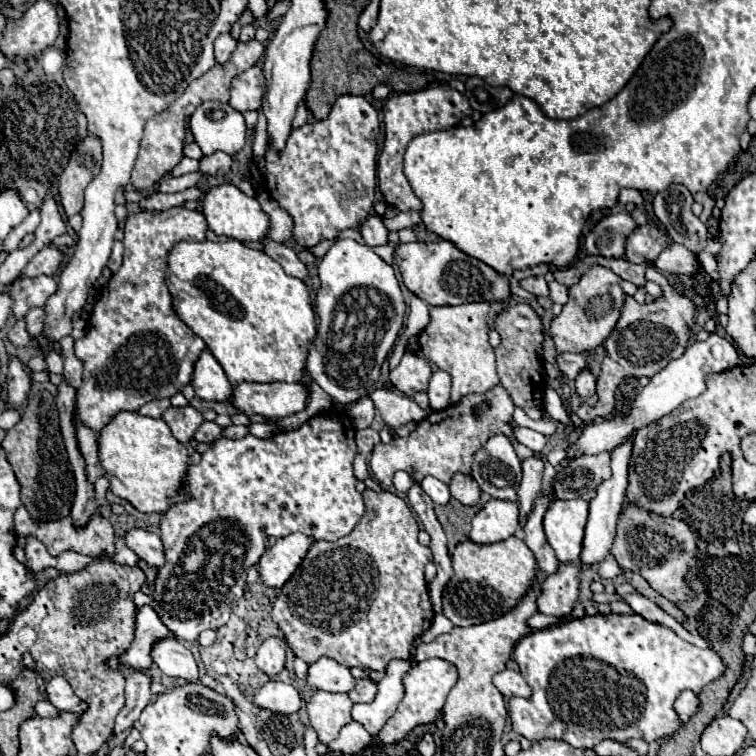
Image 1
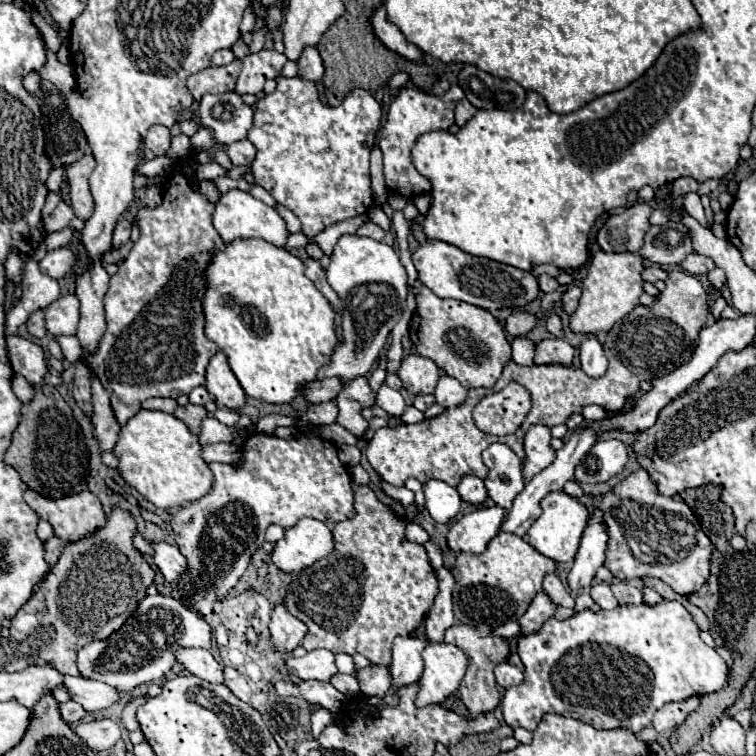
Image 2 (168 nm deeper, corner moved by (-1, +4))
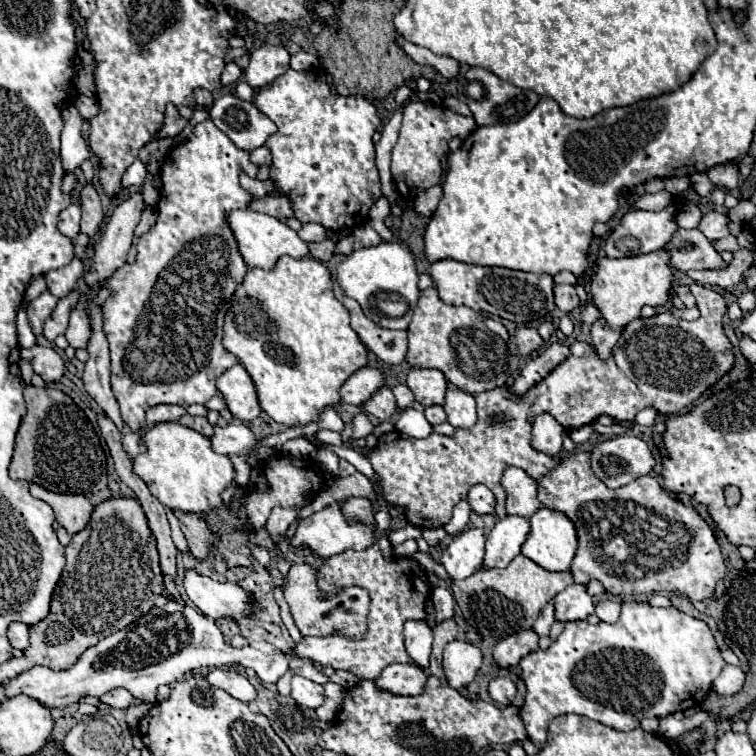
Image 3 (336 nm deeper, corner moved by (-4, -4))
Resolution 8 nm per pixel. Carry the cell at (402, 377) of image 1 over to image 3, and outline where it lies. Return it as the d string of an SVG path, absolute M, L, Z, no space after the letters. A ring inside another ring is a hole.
M412 368L408 374L408 386L416 400L424 406L444 406L448 380L440 370L434 368Z

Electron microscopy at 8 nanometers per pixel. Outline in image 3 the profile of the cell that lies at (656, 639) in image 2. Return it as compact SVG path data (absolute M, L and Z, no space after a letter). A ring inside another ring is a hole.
M624 600L622 602L622 610L620 610L620 618L614 624L598 622L598 624L592 626L586 620L582 620L582 622L568 622L556 642L552 642L546 650L536 650L536 652L528 654L526 658L520 660L518 666L520 666L520 678L526 684L526 698L524 698L524 706L520 708L520 714L522 714L522 720L524 720L528 738L534 742L536 748L542 748L544 742L546 742L548 724L556 716L562 716L562 714L570 714L570 712L572 714L582 714L582 716L590 716L592 720L598 720L598 722L602 722L602 724L606 724L610 728L616 728L616 730L634 730L634 728L640 726L640 720L646 718L646 716L664 718L664 716L674 714L674 712L696 708L704 700L704 696L710 692L712 682L720 676L720 672L726 666L726 662L724 662L724 658L720 654L720 648L718 648L718 644L716 644L716 640L714 640L714 636L712 636L712 632L710 632L706 622L696 620L696 618L684 614L684 612L680 612L674 606L670 606L670 608L654 608L646 600Z

